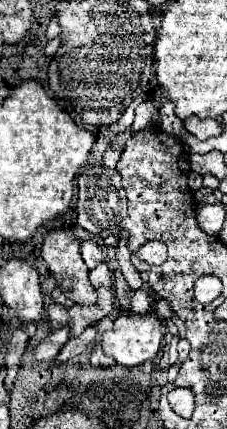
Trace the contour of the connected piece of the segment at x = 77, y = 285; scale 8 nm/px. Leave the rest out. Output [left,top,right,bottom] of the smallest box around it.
[41,230,97,304]

